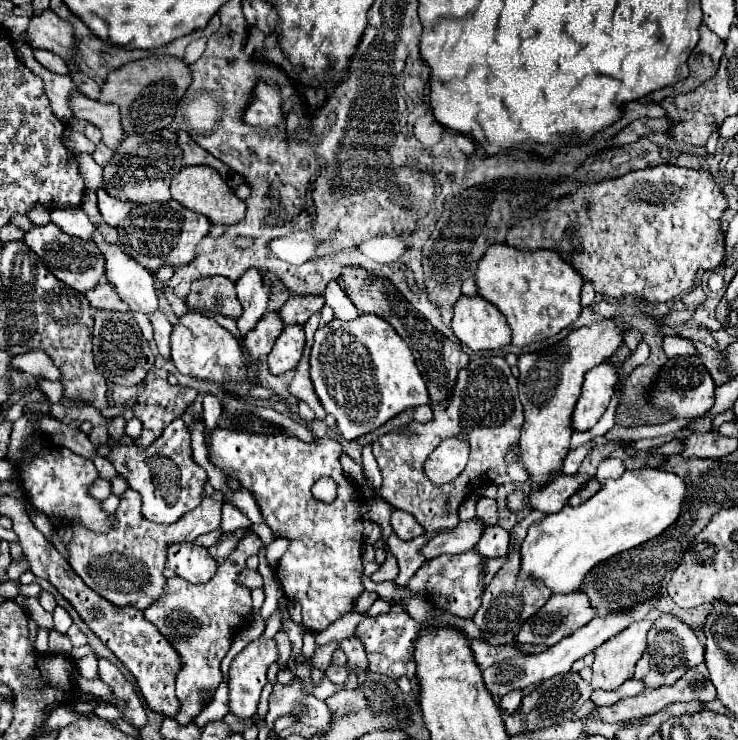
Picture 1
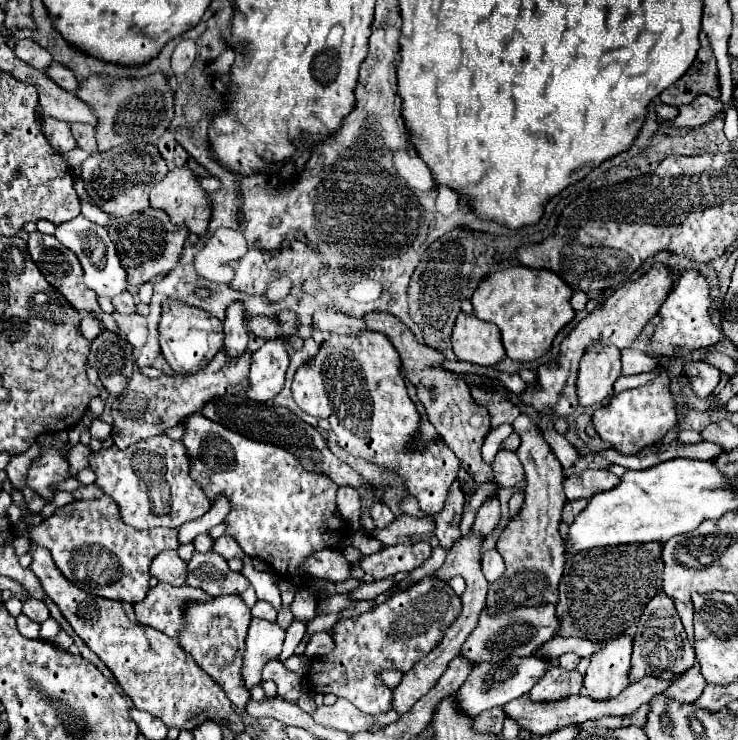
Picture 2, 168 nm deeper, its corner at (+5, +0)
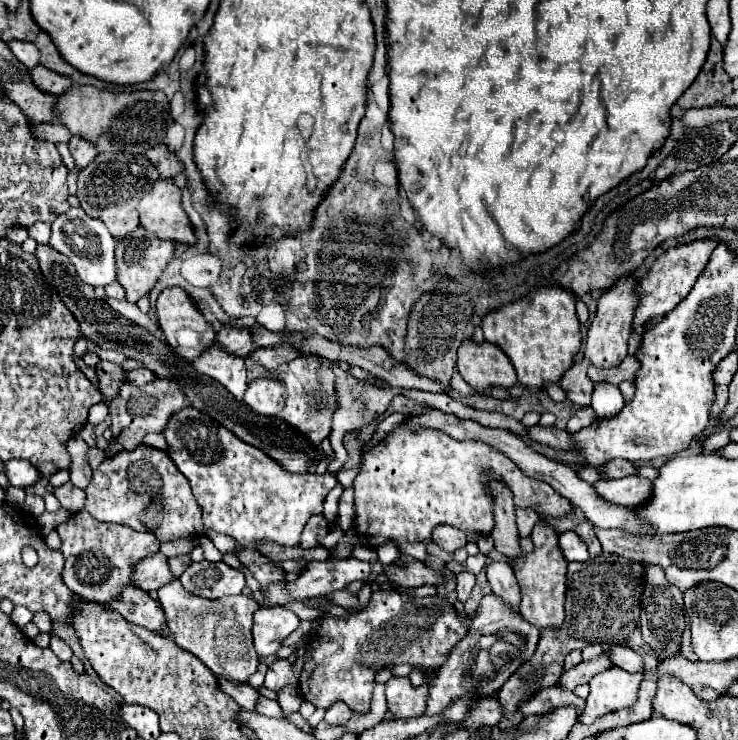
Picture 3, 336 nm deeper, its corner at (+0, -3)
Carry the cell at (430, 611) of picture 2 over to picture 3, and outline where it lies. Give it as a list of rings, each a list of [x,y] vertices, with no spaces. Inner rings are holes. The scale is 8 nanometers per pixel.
[[[386,588],[382,592],[374,592],[368,606],[362,612],[346,616],[346,618],[326,616],[322,626],[310,636],[310,644],[314,646],[314,652],[304,660],[304,668],[300,676],[300,692],[314,706],[328,708],[336,700],[342,700],[348,704],[348,708],[354,714],[360,714],[360,712],[364,714],[370,710],[376,672],[384,668],[392,668],[396,664],[416,664],[424,668],[440,668],[440,664],[444,664],[452,648],[466,636],[466,632],[468,632],[468,618],[462,618],[456,612],[456,608],[448,602],[446,596],[406,598],[402,602],[402,596],[394,590],[390,592]]]

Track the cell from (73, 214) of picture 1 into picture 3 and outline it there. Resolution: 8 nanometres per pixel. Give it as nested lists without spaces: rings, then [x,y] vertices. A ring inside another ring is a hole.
[[[38,222],[38,224],[32,224],[28,228],[30,232],[30,238],[34,238],[38,244],[48,244],[48,236],[50,236],[50,224],[46,222]]]

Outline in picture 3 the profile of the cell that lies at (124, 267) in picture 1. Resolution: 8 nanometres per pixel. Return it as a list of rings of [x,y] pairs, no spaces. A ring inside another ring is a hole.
[[[70,208],[66,214],[68,214],[68,218],[72,218],[70,226],[68,228],[66,226],[64,228],[52,228],[50,246],[70,258],[70,262],[76,266],[78,276],[86,284],[108,286],[108,284],[116,282],[118,276],[116,276],[116,258],[114,258],[114,248],[116,248],[114,236],[108,232],[108,228],[104,228],[102,220],[90,218],[82,208]],[[76,222],[80,222],[80,224],[76,226]]]

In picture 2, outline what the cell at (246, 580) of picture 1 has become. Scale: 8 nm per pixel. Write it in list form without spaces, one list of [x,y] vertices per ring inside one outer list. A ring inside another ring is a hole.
[[[193,553],[187,565],[187,585],[203,589],[211,597],[239,595],[249,587],[249,581],[229,569],[227,561],[217,553]]]

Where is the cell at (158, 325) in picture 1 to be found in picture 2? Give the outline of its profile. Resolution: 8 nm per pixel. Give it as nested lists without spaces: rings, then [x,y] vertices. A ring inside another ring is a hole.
[[[125,291],[123,295],[117,295],[113,301],[113,307],[119,311],[119,313],[135,313],[135,303],[133,303],[133,297],[129,291]]]

